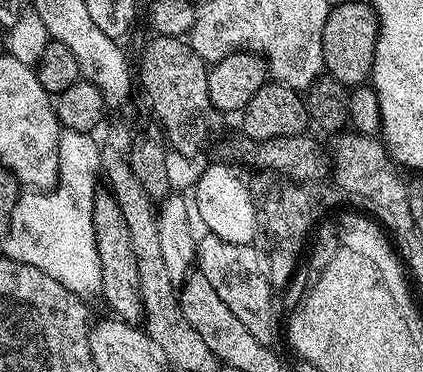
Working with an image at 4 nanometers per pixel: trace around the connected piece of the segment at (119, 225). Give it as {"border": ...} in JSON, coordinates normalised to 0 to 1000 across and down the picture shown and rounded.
{"border":[[[234,519],[220,551],[220,616],[229,637],[229,685],[239,691],[239,804],[262,823],[260,844],[298,868],[326,871],[338,858],[338,801],[333,755],[324,755],[324,691],[314,683],[314,645],[305,637],[305,605],[272,546],[272,527],[260,519]]]}

